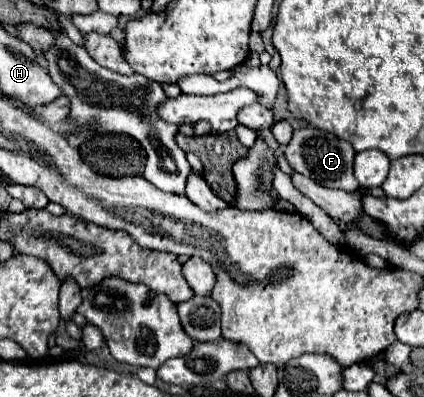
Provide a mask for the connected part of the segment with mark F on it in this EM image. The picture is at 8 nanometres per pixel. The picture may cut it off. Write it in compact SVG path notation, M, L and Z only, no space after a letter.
M307 126L307 128L295 130L291 142L285 146L285 158L295 172L315 180L319 186L337 188L345 192L355 192L359 188L359 182L355 182L355 176L353 176L353 158L355 158L353 146L319 128Z

